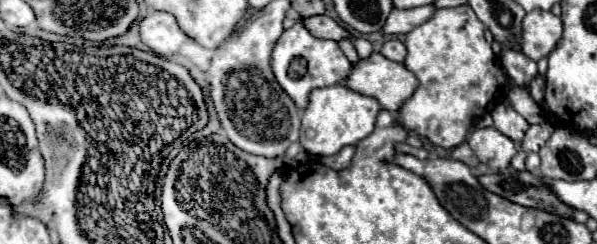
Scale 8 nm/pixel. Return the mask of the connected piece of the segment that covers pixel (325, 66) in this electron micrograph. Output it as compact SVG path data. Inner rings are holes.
M299 21L285 29L283 35L277 39L275 43L275 49L271 55L271 68L275 75L275 79L279 81L281 89L297 103L299 109L305 109L307 107L307 97L309 97L309 91L313 87L329 87L329 85L335 85L335 83L343 83L351 71L351 63L349 59L343 55L341 47L331 41L331 39L317 39L313 37ZM293 55L299 55L307 61L307 73L301 77L301 79L291 79L289 77L289 63L293 60Z

